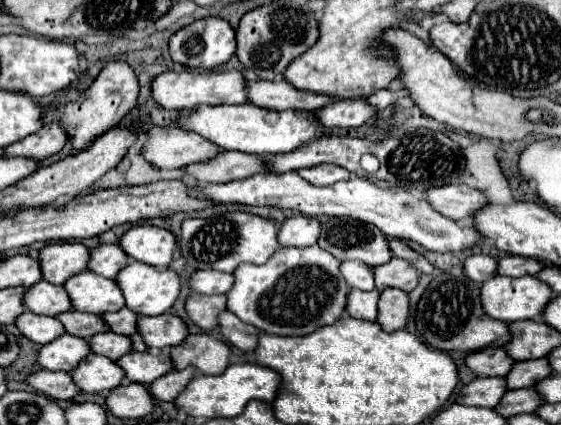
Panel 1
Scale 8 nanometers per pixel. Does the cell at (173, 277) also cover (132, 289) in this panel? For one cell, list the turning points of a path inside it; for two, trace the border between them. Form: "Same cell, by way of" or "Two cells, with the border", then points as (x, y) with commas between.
Same cell, by way of (152, 284), (134, 295)

